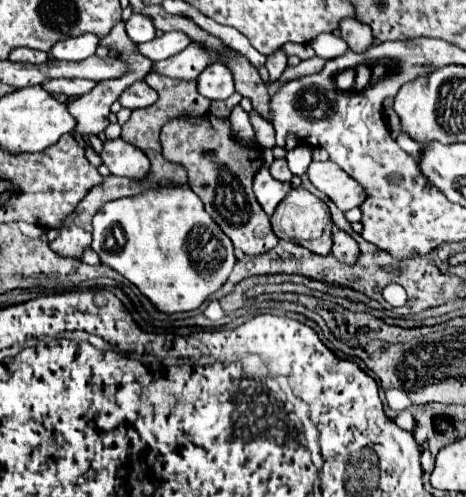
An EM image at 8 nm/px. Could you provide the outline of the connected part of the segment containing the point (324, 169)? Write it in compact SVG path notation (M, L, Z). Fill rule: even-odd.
M313 161L307 169L307 175L311 183L319 191L323 191L329 199L333 199L341 211L359 207L365 199L363 187L355 183L355 179L351 179L339 165L331 161L323 161L323 163Z

